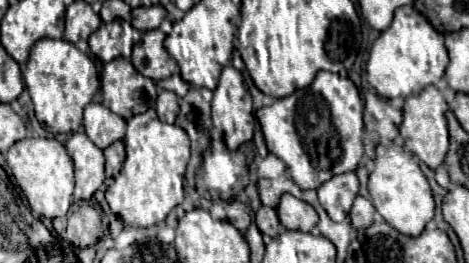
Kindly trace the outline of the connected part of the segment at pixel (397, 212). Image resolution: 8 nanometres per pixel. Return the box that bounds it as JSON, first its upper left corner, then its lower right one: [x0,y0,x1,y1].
[368,142,434,236]

